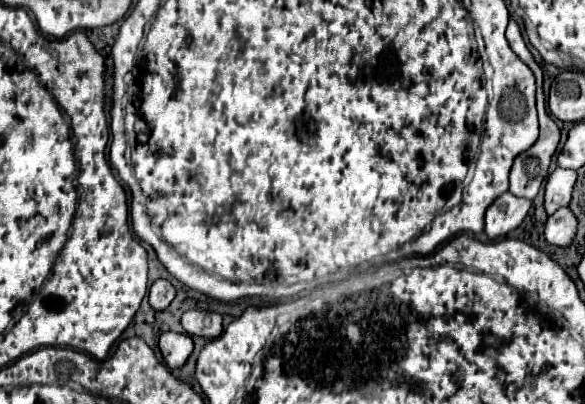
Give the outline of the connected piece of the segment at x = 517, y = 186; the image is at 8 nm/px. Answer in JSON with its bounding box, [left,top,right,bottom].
[510,75,560,199]

